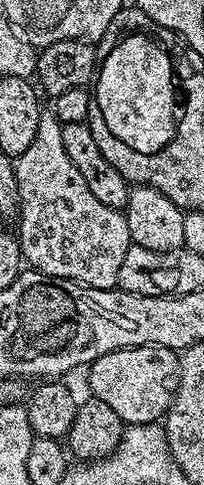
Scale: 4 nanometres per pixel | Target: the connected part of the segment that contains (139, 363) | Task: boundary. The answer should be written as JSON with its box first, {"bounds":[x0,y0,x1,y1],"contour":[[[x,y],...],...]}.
{"bounds":[86,346,180,424],"contour":[[[130,346],[92,362],[86,371],[94,401],[109,404],[125,424],[155,424],[166,415],[179,376],[180,355],[164,346]]]}

